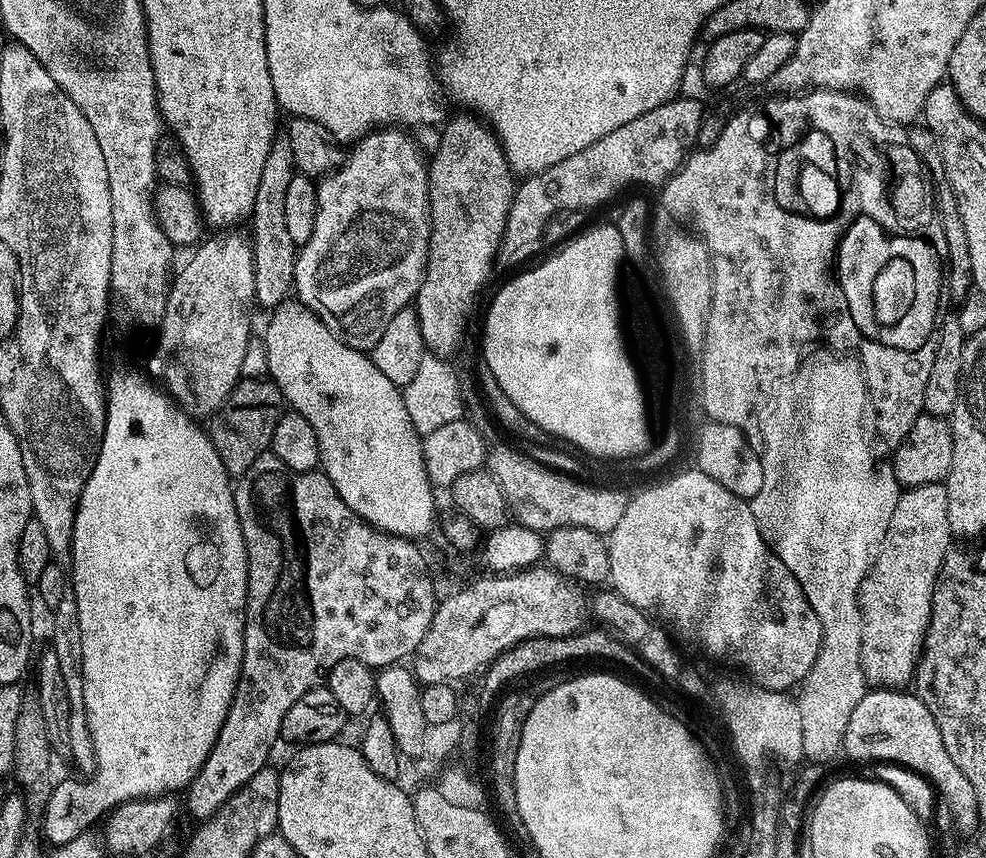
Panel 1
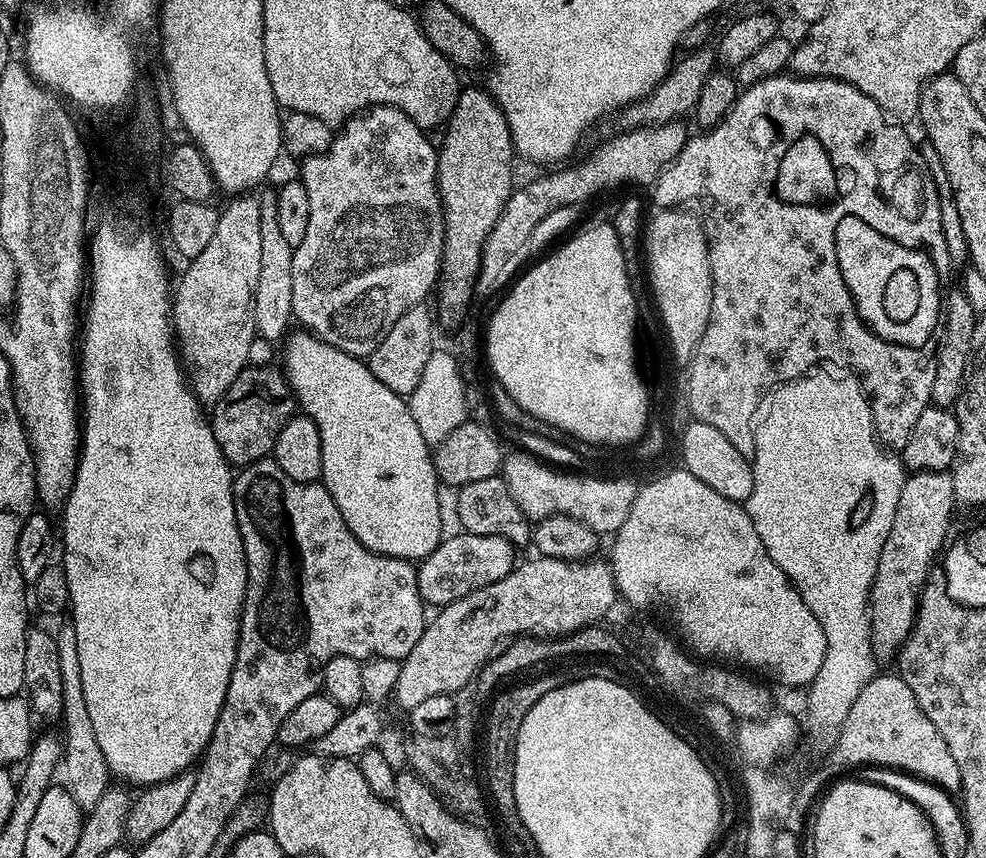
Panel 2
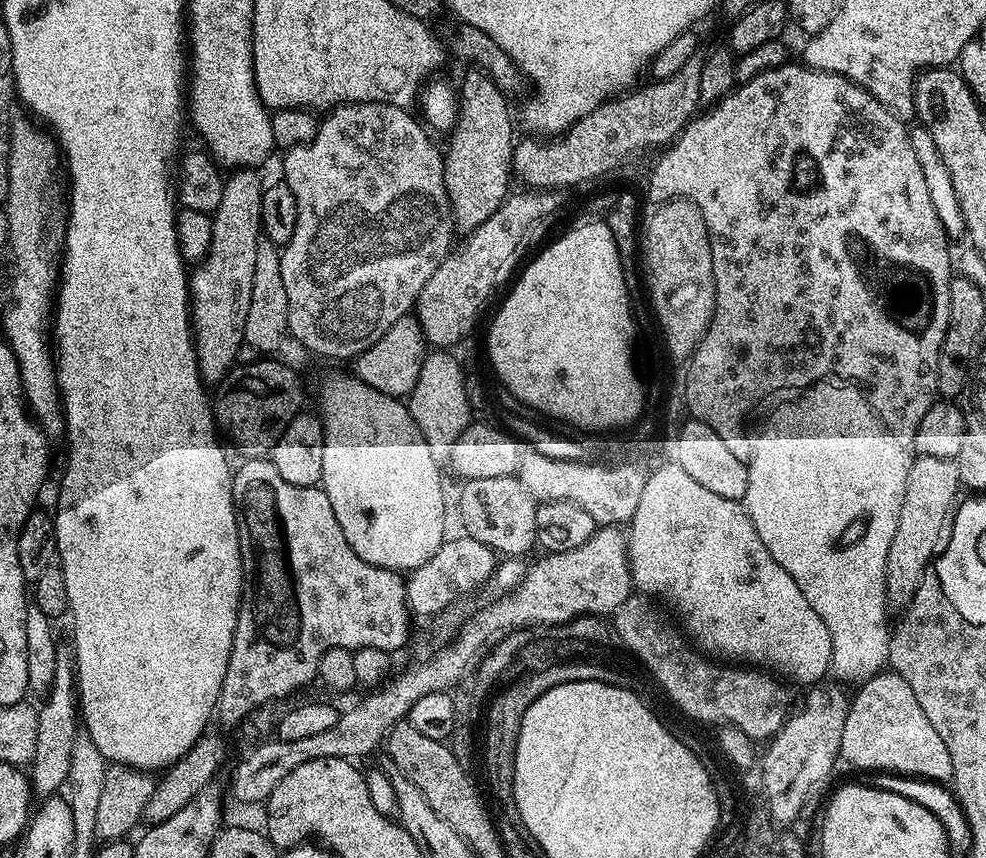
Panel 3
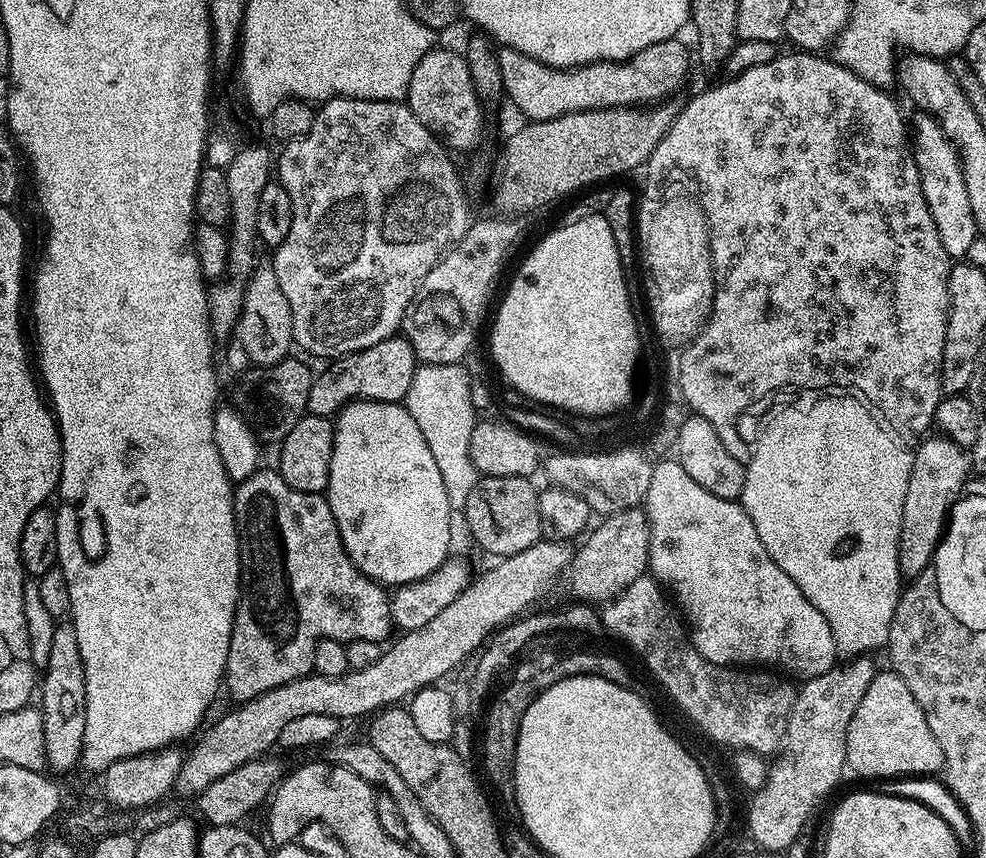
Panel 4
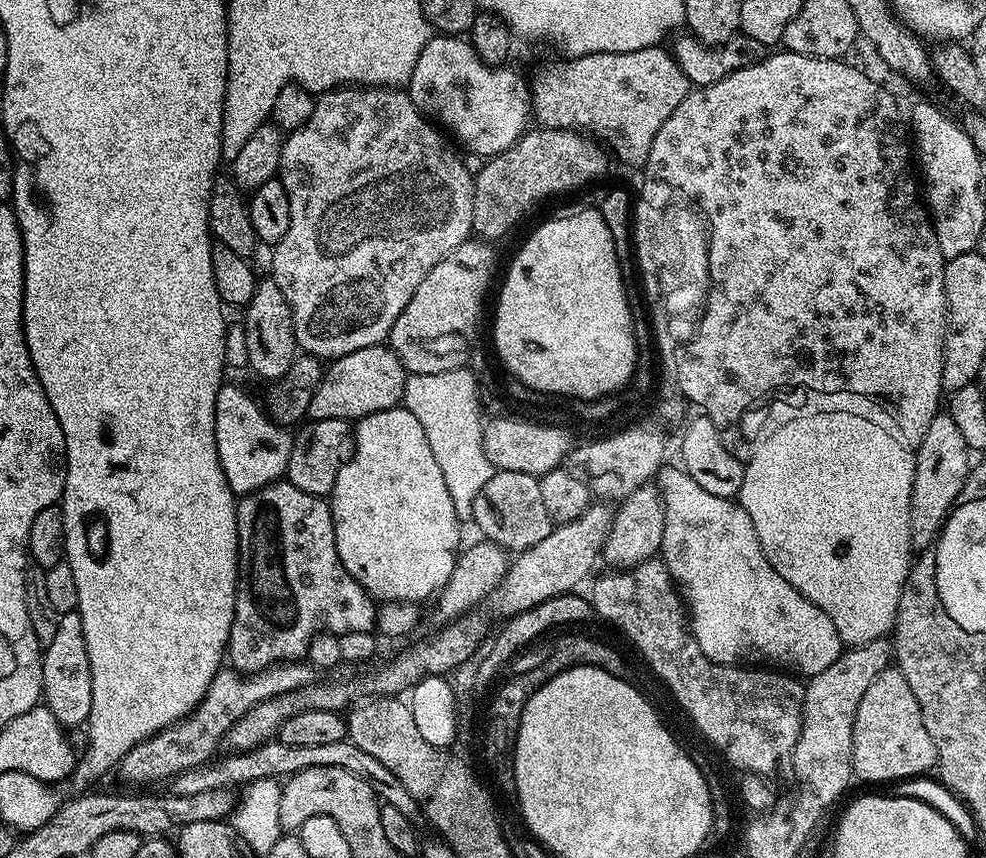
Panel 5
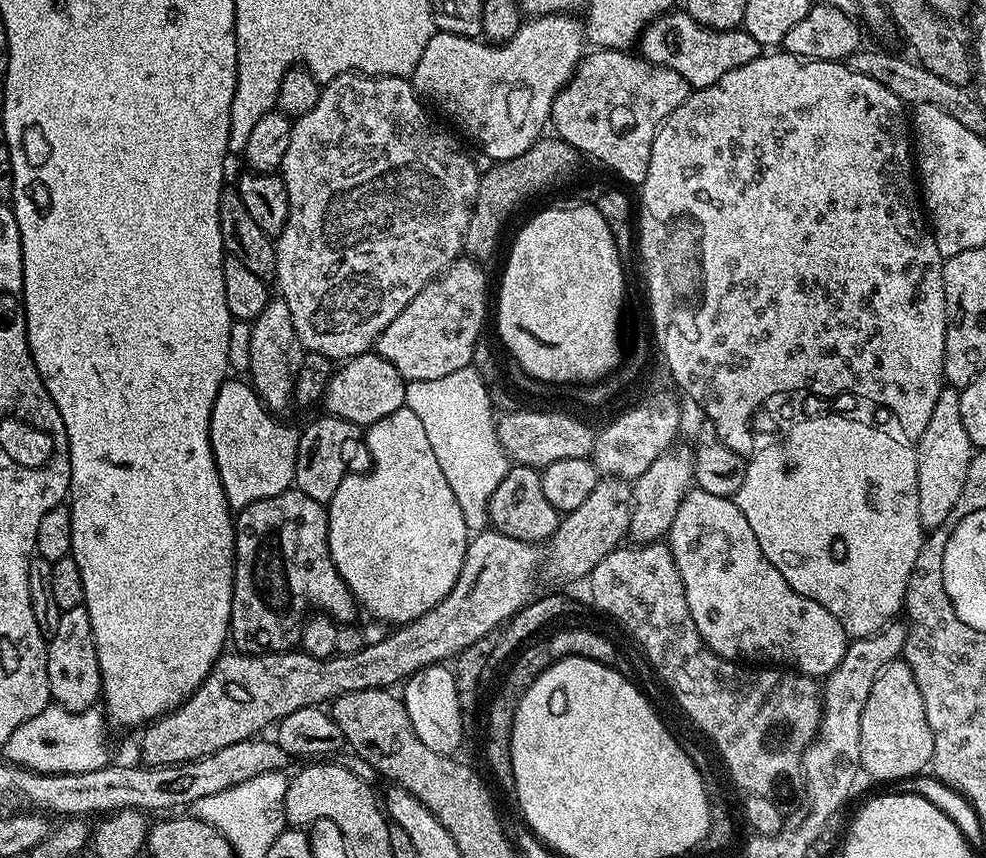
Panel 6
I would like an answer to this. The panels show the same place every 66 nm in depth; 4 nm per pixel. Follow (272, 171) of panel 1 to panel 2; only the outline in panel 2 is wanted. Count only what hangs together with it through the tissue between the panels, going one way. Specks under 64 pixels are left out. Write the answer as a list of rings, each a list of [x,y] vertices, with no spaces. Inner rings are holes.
[[[270,190],[259,197],[260,225],[262,226],[262,270],[258,270],[258,286],[254,290],[254,326],[261,341],[279,341],[285,335],[288,323],[293,323],[292,314],[292,249],[293,244],[282,238],[278,227],[278,210],[276,209],[276,192]],[[284,332],[284,333],[283,333]],[[281,335],[281,336],[280,336]],[[280,336],[280,337],[279,337]]]

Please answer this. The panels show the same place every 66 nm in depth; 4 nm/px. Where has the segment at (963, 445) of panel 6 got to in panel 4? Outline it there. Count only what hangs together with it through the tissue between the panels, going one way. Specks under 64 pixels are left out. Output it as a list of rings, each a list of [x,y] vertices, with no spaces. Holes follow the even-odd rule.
[[[935,435],[921,439],[918,444],[920,449],[915,449],[912,458],[910,486],[906,486],[906,502],[902,506],[902,530],[898,546],[900,574],[904,578],[922,574],[922,570],[933,563],[952,507],[960,499],[970,479],[969,453],[947,436]]]

